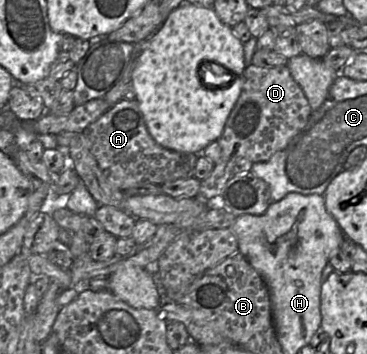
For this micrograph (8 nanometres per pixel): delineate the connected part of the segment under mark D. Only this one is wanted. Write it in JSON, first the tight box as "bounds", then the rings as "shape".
{"bounds":[198,65,311,203],"shape":[[[248,65],[242,74],[241,94],[217,140],[221,159],[209,177],[201,181],[198,197],[207,203],[218,203],[226,183],[233,176],[232,170],[238,159],[246,158],[252,163],[268,161],[302,131],[311,112],[303,90],[292,78],[287,66],[263,68]]]}

